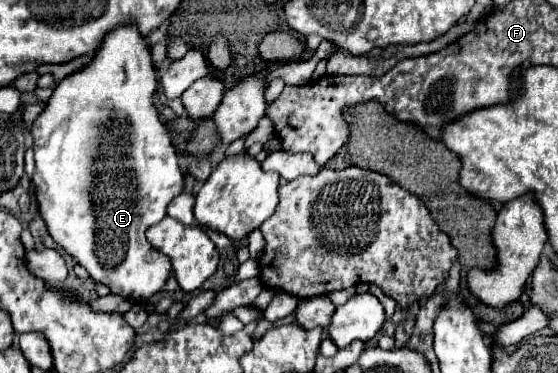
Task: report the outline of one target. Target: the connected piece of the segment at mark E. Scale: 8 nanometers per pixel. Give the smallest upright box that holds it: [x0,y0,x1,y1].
[32,23,184,301]

